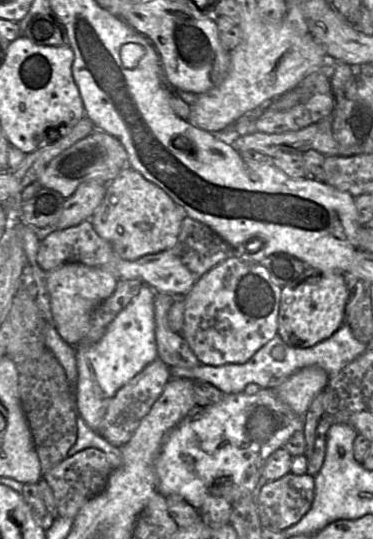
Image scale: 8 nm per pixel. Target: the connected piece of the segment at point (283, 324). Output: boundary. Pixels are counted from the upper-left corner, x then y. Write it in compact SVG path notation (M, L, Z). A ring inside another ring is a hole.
M308 267L297 279L284 286L278 313L277 335L293 347L307 348L332 336L345 322L348 291L344 275Z

